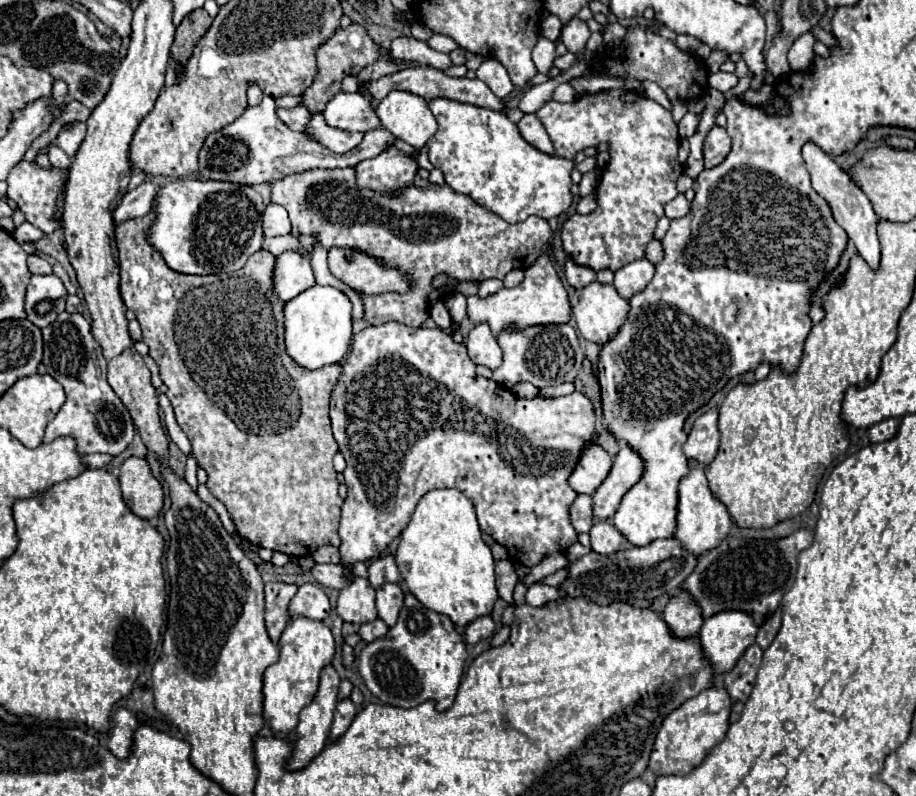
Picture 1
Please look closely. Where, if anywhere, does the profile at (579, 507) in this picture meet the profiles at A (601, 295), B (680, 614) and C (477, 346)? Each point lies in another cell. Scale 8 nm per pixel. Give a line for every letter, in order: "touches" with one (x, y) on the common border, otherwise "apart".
A: apart
B: apart
C: apart

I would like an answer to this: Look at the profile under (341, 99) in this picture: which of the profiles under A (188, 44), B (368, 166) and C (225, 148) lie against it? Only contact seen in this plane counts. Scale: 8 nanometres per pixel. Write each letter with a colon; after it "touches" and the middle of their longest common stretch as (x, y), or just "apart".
A: apart
B: apart
C: touches (372, 129)

